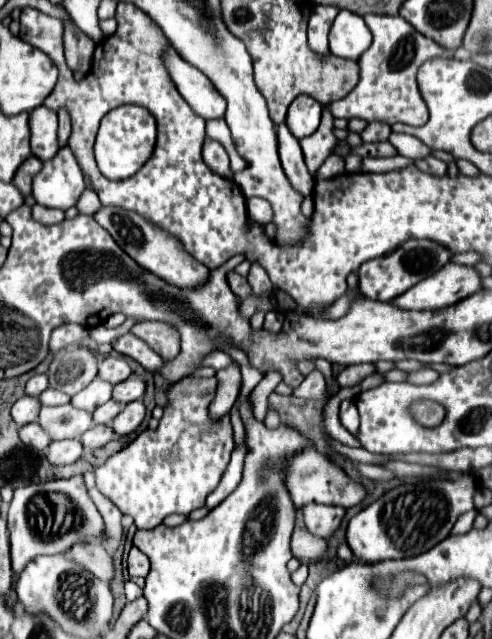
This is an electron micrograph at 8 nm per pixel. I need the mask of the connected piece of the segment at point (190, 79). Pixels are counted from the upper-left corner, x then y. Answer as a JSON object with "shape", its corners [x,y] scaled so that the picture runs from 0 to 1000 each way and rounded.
{"shape":[[[350,72],[333,78],[329,94],[362,144],[398,178],[407,178],[419,188],[455,182],[459,156],[439,144],[431,128],[402,106],[374,97]]]}

